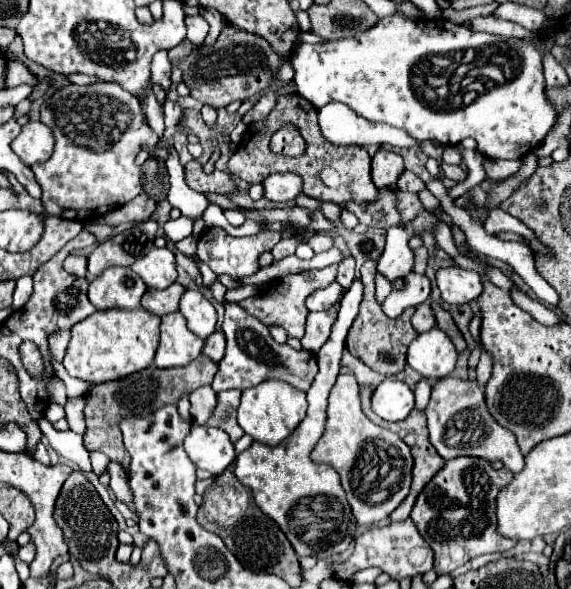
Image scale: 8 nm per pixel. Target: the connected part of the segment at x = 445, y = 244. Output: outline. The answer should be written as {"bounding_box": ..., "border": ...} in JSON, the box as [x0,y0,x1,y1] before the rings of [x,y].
{"bounding_box":[434,223,458,257],"border":[[[438,223],[438,229],[436,229],[434,235],[436,235],[438,245],[440,245],[450,257],[454,257],[454,255],[458,253],[458,247],[456,247],[456,243],[454,243],[454,239],[452,239],[452,231],[448,229],[448,225]]]}

